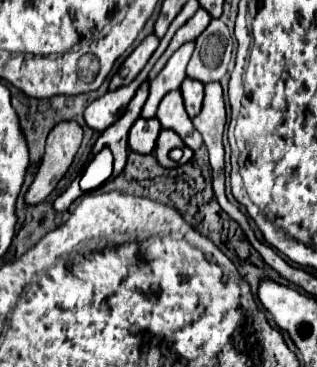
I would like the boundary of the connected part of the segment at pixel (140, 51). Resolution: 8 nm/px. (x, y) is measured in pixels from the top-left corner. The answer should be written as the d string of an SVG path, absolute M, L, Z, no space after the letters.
M148 35L148 37L130 53L130 57L124 61L124 67L130 71L128 77L126 77L126 83L130 83L130 81L142 71L142 67L146 65L146 61L150 59L150 55L156 51L156 47L158 47L158 37L156 37L156 35Z

